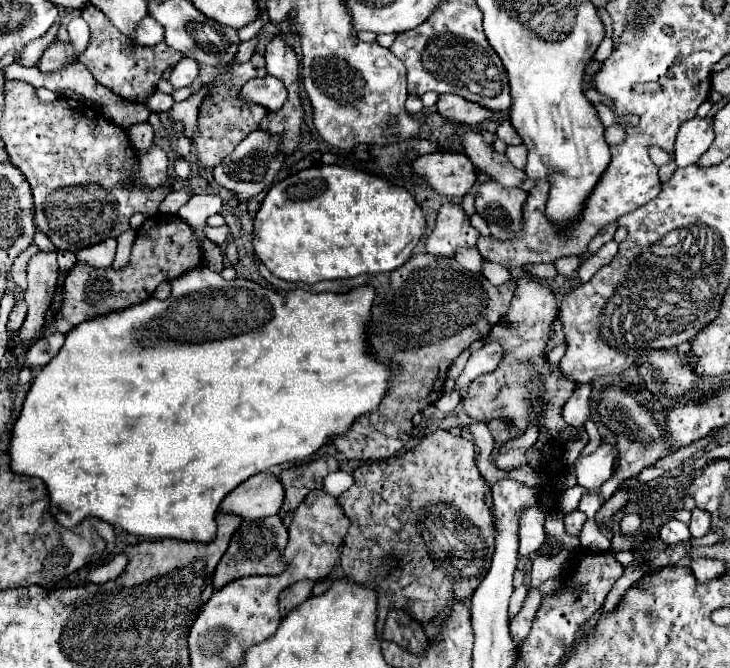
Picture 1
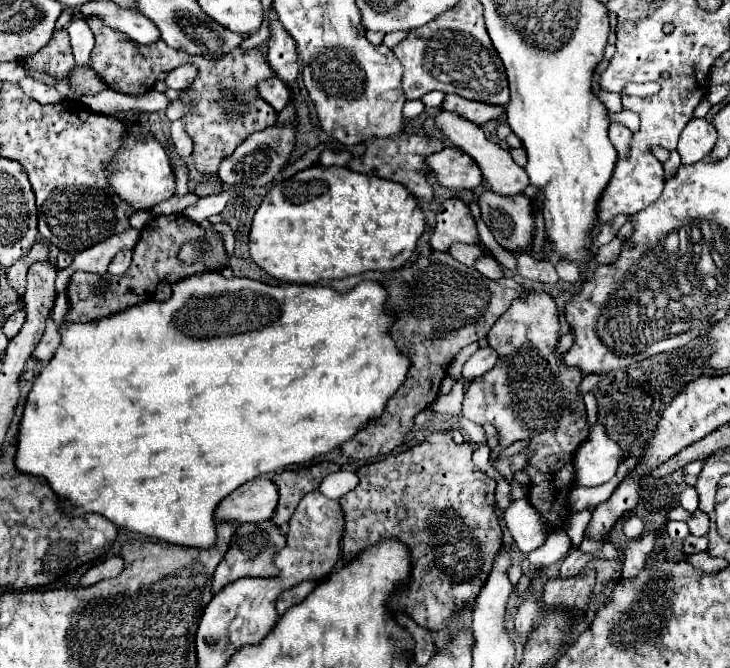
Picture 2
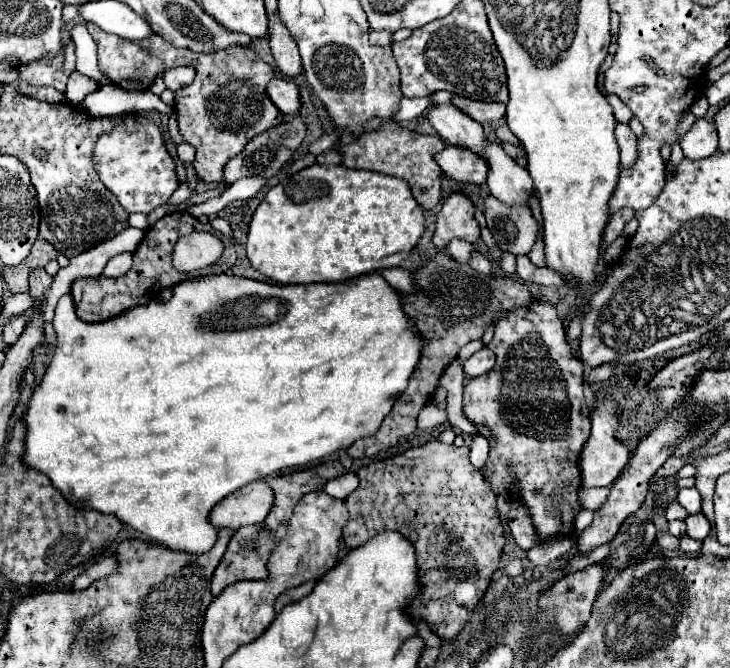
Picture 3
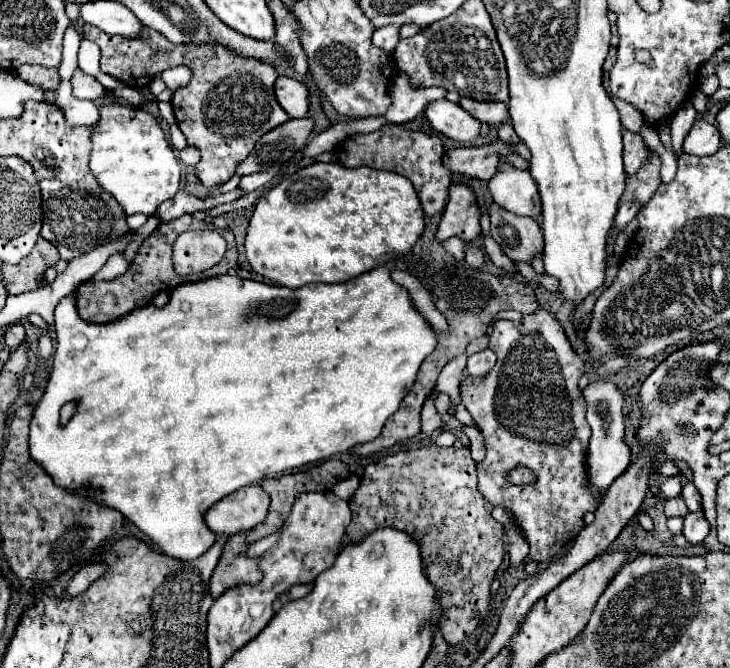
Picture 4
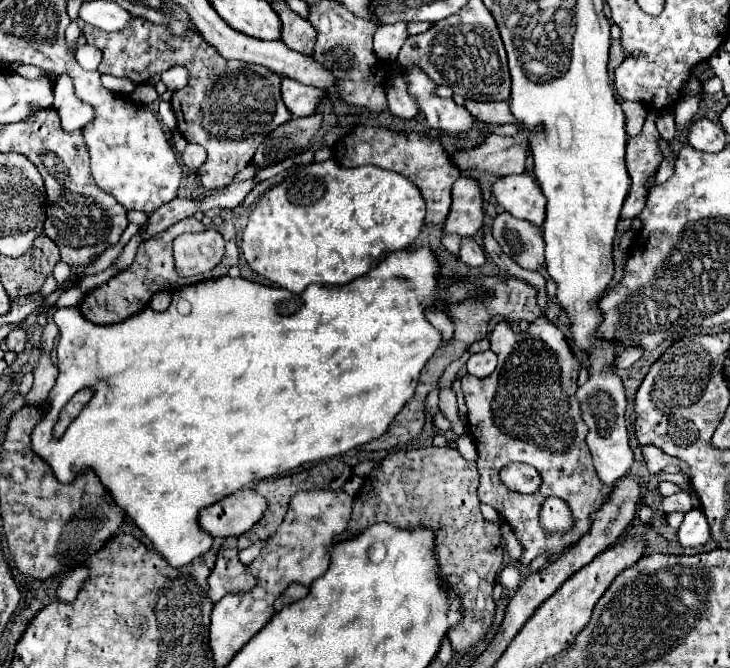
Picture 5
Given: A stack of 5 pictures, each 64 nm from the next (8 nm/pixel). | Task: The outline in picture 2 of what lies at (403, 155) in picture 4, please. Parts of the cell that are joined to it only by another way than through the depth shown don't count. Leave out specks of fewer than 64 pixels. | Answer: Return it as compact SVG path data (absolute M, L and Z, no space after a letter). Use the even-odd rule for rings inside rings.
M402 134L398 138L384 138L384 140L370 138L366 142L366 154L360 156L360 158L352 158L348 168L356 170L356 172L388 178L392 182L400 182L416 198L432 200L432 186L426 180L428 168L426 168L424 160L426 160L426 156L430 156L432 152L440 152L442 148L444 148L444 144L440 140L434 140L434 138L428 138L428 136L416 136L416 134Z

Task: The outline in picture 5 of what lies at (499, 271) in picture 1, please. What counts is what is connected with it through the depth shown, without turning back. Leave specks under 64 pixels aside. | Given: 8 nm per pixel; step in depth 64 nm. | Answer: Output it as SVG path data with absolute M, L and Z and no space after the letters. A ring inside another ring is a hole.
M462 238L462 246L460 246L460 260L466 262L468 266L482 266L486 262L486 254L482 250L482 246L478 246L472 238Z

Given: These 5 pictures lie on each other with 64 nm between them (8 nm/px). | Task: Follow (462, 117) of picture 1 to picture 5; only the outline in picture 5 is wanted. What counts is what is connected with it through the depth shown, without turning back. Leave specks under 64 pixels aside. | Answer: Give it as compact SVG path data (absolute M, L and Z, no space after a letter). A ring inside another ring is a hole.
M466 100L464 108L484 124L514 124L514 116L508 108L508 102L474 102Z

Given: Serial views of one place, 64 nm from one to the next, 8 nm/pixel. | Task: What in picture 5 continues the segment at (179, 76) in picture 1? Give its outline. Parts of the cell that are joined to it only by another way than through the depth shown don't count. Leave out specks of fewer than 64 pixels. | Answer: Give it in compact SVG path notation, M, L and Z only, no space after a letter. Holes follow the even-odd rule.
M174 66L162 74L162 82L168 90L180 90L188 84L188 70L184 66Z

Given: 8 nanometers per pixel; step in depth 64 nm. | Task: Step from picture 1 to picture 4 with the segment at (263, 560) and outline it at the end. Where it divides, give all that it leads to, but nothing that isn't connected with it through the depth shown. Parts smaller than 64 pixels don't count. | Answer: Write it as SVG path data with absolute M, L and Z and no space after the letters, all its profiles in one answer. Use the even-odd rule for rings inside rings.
M238 532L228 538L220 564L216 566L212 578L210 578L210 594L212 598L222 596L228 588L234 588L238 584L258 584L262 580L260 572L260 560L248 558L248 532Z

